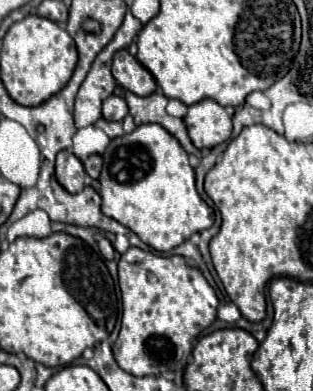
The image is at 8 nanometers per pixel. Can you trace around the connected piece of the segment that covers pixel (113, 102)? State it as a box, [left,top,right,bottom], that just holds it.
[103,95,129,121]

